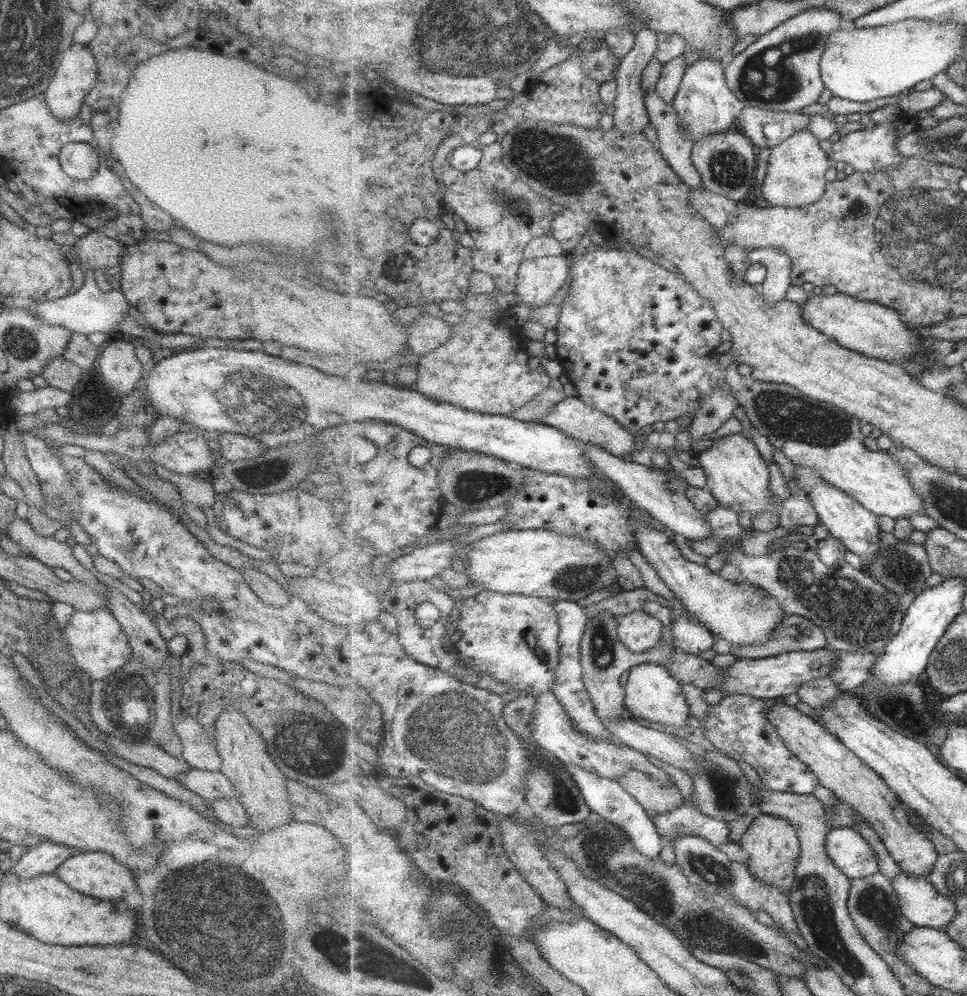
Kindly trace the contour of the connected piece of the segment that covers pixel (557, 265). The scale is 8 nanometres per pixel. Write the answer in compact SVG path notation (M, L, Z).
M568 254L526 259L518 272L520 300L543 307L563 288L570 278L571 259Z

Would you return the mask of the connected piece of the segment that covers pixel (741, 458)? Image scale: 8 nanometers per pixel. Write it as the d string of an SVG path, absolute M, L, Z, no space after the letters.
M731 434L723 437L699 453L701 469L706 474L707 489L713 494L718 503L727 505L735 512L747 512L751 518L769 510L778 516L778 504L773 503L769 492L769 468L758 446L753 440L743 434Z

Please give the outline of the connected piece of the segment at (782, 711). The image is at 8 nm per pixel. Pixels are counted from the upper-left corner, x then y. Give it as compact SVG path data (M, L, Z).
M773 700L770 701L766 714L777 727L787 746L819 777L820 785L829 789L838 800L853 806L858 810L858 814L866 818L866 822L874 829L888 854L905 875L928 879L940 854L928 835L913 827L909 820L909 812L905 813L902 800L885 782L882 775L863 762L862 758L847 748L825 726L815 722L797 708Z

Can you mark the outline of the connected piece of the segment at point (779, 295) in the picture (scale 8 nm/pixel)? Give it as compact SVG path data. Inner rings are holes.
M775 247L755 249L748 255L753 263L763 263L768 268L762 286L764 297L771 303L783 300L792 285L793 259L785 251Z

